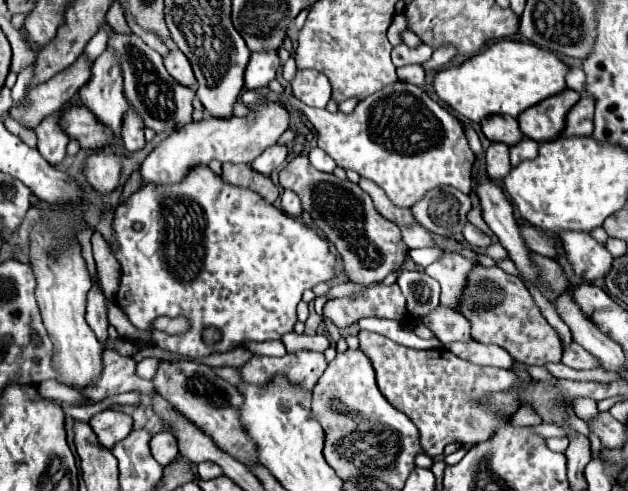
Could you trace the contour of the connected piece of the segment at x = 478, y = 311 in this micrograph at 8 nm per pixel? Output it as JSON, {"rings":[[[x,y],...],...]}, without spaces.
{"rings":[[[473,267],[461,299],[459,313],[471,321],[471,335],[475,341],[499,345],[509,351],[513,359],[525,365],[547,365],[561,361],[563,349],[559,335],[545,321],[523,281],[515,275],[501,271],[499,267]]]}

